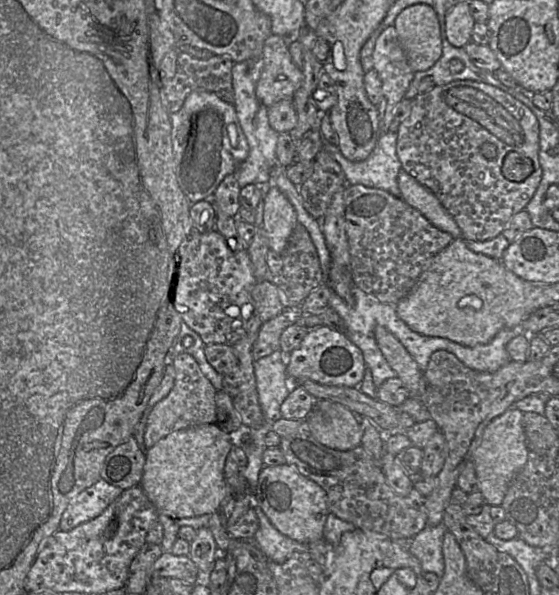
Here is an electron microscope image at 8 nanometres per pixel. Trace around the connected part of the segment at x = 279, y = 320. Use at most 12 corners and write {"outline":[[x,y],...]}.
{"outline":[[295,311],[262,324],[252,350],[254,361],[280,349],[280,336]]}

